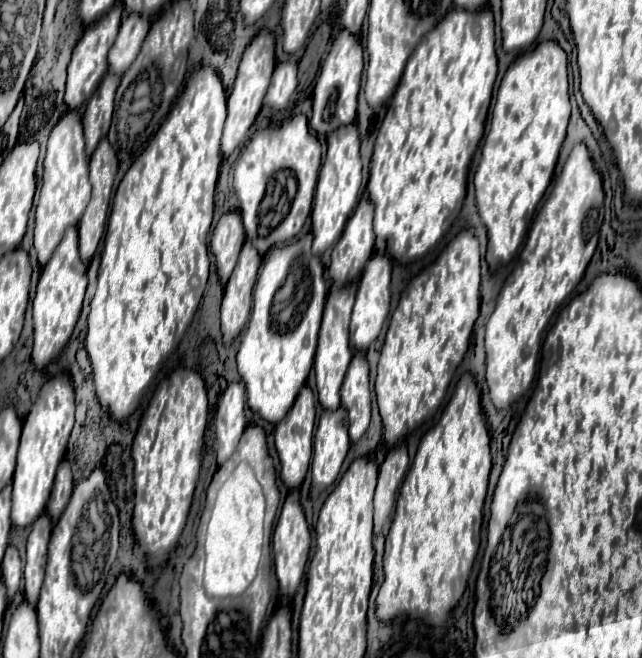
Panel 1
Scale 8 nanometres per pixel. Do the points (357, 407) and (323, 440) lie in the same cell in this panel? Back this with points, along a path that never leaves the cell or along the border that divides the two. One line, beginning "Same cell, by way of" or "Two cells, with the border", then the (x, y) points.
Two cells, with the border (341, 405), (344, 406), (344, 408), (346, 408), (347, 410), (348, 434), (351, 443)

